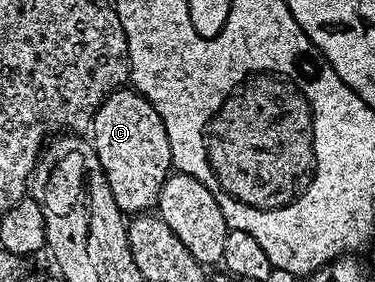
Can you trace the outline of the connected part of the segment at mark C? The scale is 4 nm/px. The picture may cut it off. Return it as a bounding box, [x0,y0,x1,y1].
[89,86,173,214]

